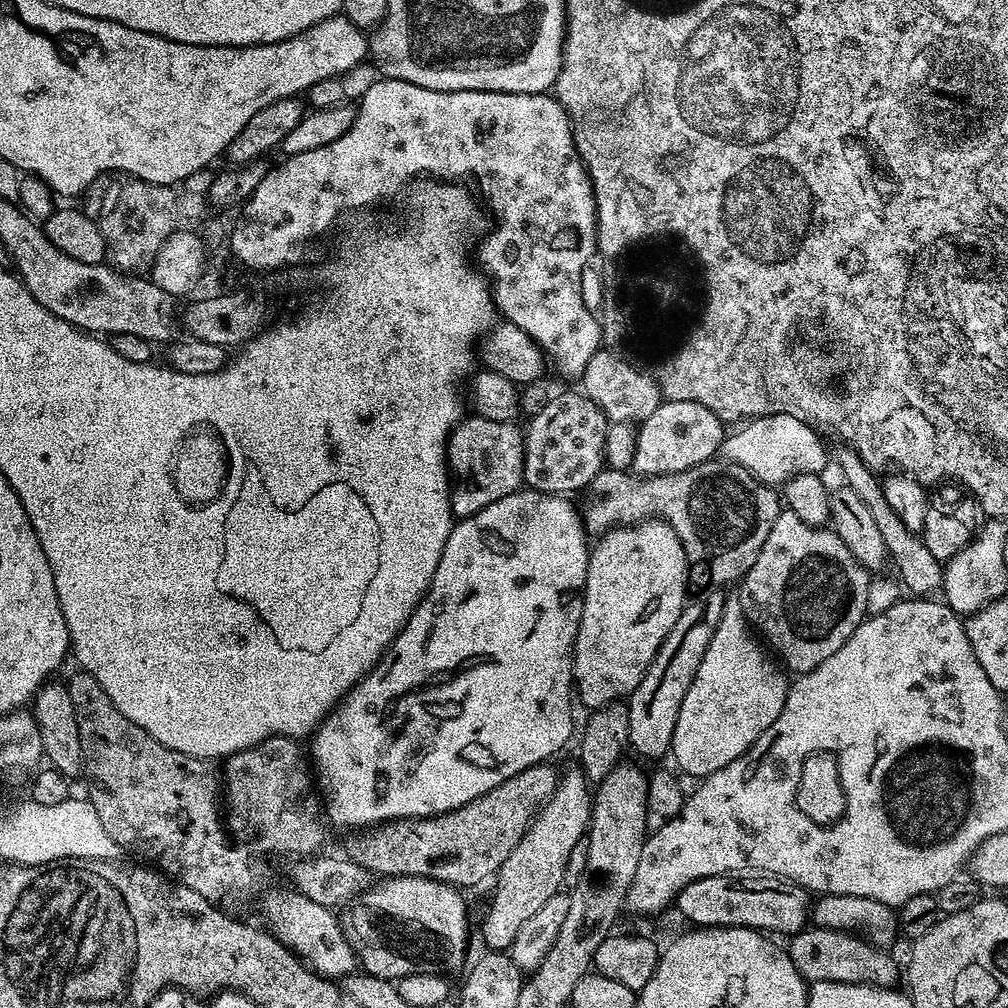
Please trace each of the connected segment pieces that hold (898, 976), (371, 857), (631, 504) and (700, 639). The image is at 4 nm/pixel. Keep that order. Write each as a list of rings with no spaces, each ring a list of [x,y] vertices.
[[[815,926],[805,927],[804,931],[797,932],[786,944],[788,957],[794,962],[798,974],[806,982],[817,984],[823,980],[830,982],[846,982],[847,984],[877,984],[879,988],[890,988],[899,985],[902,980],[902,968],[896,965],[891,951],[850,932],[839,932],[829,928]]]
[[[545,762],[530,766],[522,770],[522,774],[514,774],[514,778],[502,782],[502,786],[494,786],[494,790],[490,790],[485,796],[474,798],[474,802],[453,812],[443,812],[441,816],[423,816],[420,820],[398,820],[385,823],[371,833],[373,836],[369,840],[353,842],[351,859],[368,869],[369,873],[381,872],[379,875],[384,878],[421,876],[452,884],[461,890],[469,890],[468,888],[482,883],[483,880],[491,881],[500,871],[502,862],[510,858],[510,850],[518,846],[522,834],[526,834],[537,812],[554,794],[558,783],[558,768],[554,765],[555,763]]]
[[[723,458],[674,474],[643,478],[622,468],[604,466],[583,489],[582,496],[584,505],[581,503],[578,511],[589,537],[599,538],[612,528],[649,518],[665,520],[678,534],[689,561],[701,564],[716,586],[735,585],[744,579],[782,511],[775,487],[763,484],[750,470]]]
[[[712,591],[716,592],[704,592],[697,600],[689,599],[685,603],[678,622],[674,622],[674,630],[670,630],[670,634],[662,642],[642,682],[638,682],[631,696],[627,697],[626,703],[630,710],[628,747],[633,753],[636,751],[648,760],[669,755],[674,726],[678,726],[678,714],[682,710],[682,698],[686,698],[686,690],[690,690],[694,674],[698,674],[702,654],[706,654],[706,646],[710,646],[714,630],[718,630],[726,596],[725,593],[720,593],[723,591]]]

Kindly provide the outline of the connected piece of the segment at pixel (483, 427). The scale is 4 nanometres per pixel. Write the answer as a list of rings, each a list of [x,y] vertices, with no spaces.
[[[472,414],[452,429],[448,435],[446,459],[451,475],[455,479],[457,476],[464,487],[464,496],[452,496],[453,517],[478,514],[478,510],[486,510],[490,502],[498,502],[498,498],[506,498],[506,494],[521,491],[524,484],[524,432],[516,426],[507,420],[494,422]]]

